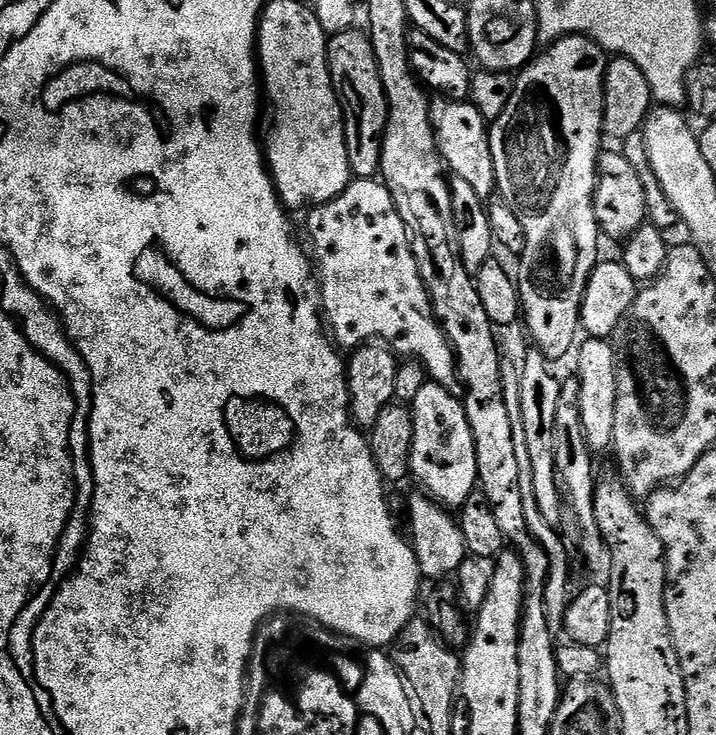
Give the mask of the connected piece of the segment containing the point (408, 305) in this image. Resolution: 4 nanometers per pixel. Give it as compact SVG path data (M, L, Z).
M376 178L353 179L347 190L338 194L338 198L311 209L307 216L308 232L312 235L312 244L316 247L315 259L318 261L318 296L335 343L341 349L355 350L375 338L401 357L415 357L435 383L443 388L455 389L458 384L456 354L432 311L428 287L420 277L416 255L412 253L412 237L404 219L398 214L388 185Z

